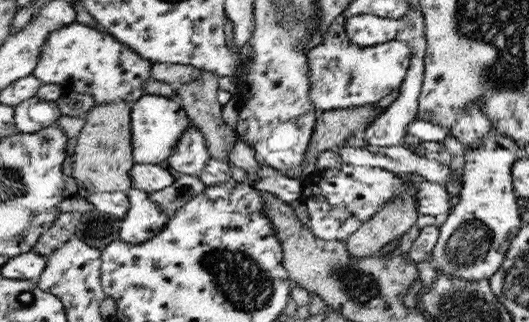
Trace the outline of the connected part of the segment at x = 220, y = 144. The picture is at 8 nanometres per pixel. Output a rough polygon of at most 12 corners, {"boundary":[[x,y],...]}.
{"boundary":[[219,76],[175,86],[209,155],[229,164],[236,130],[223,122]]}

